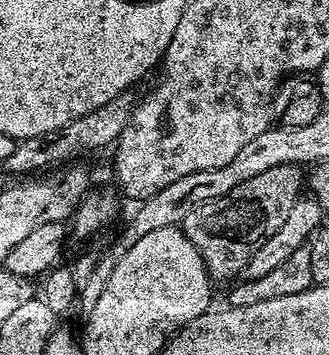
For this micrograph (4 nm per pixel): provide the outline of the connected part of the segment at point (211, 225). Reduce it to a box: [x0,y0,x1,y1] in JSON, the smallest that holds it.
[179,163,303,280]

